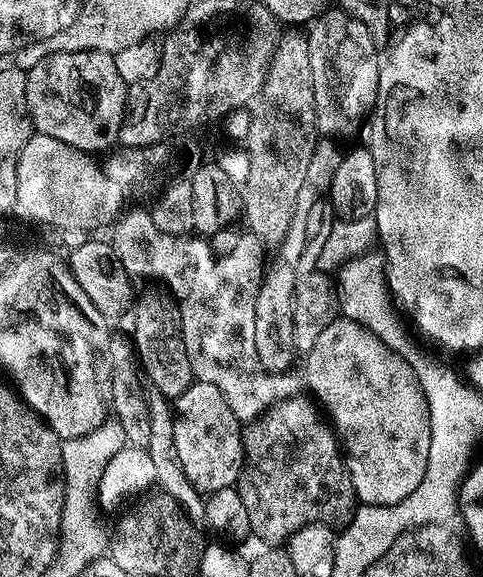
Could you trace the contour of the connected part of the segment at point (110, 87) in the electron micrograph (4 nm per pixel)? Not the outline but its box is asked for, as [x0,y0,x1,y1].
[23,49,128,154]

